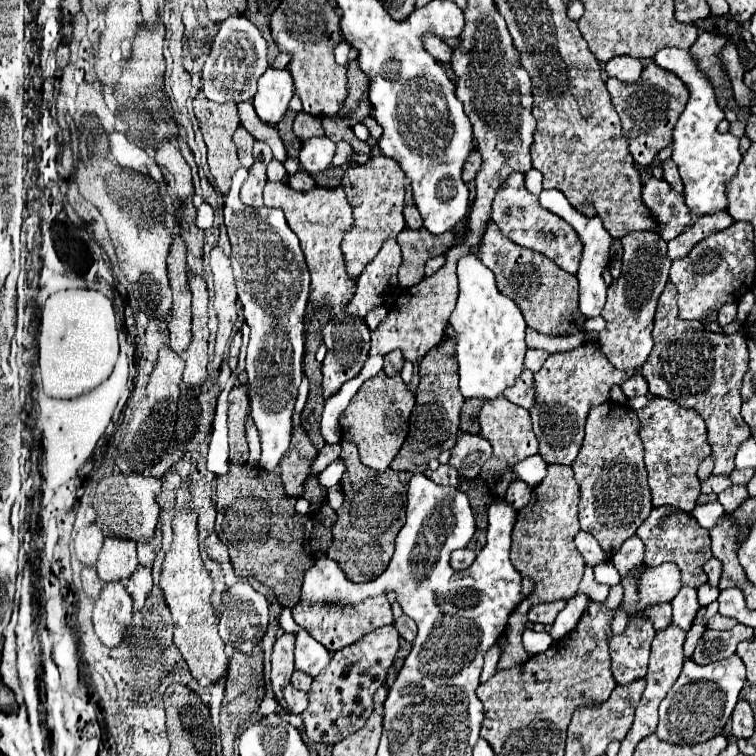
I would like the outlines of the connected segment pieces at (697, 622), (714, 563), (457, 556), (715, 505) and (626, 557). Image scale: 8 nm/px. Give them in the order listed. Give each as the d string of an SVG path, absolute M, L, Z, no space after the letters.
M702 607L698 610L697 615L694 619L693 626L687 632L685 642L683 645L684 649L684 660L689 659L699 642L699 639L703 636L706 626L704 626L704 615L706 613L706 607Z
M711 557L707 563L703 563L703 571L707 573L707 579L709 579L709 583L711 585L717 585L719 583L719 577L721 577L721 563L715 559L715 557Z
M457 549L451 553L451 567L453 569L467 569L475 561L475 551L471 549Z
M719 501L697 505L697 507L691 511L691 515L693 515L705 529L711 529L723 513L725 513L725 511L723 511L723 507L721 507Z
M633 535L623 543L619 553L615 553L611 557L611 563L617 567L621 579L625 579L627 575L635 575L637 569L641 565L645 565L643 553L645 553L645 545L641 543L641 539L637 535Z

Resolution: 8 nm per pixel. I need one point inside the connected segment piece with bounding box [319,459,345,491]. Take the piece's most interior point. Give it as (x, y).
(331, 475)

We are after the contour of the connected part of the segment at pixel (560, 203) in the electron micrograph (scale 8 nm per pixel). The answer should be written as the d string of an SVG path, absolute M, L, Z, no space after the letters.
M531 169L531 171L525 175L525 187L527 187L531 193L535 193L535 195L541 193L541 195L539 195L541 205L547 207L549 211L553 211L555 215L559 215L559 217L561 217L565 223L569 223L569 225L575 229L575 233L579 235L579 239L581 239L581 243L583 243L583 255L581 255L581 263L579 263L579 271L577 271L577 279L579 279L579 311L581 311L585 317L597 317L597 315L601 315L603 305L605 305L605 293L607 293L607 285L605 285L601 273L603 273L603 269L609 265L609 245L611 245L613 237L605 231L605 227L603 227L603 223L601 223L599 217L591 217L591 219L589 219L589 217L581 215L575 207L569 205L567 197L565 197L561 191L557 191L557 189L543 191L543 187L541 187L541 173L539 173L539 171Z

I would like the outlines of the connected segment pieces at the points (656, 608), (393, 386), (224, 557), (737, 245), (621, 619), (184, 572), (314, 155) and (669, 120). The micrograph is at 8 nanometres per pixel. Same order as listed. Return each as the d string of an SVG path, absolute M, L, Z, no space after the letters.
M671 603L653 605L647 609L647 615L651 617L655 631L661 631L661 629L669 627L669 623L671 623Z
M381 371L359 387L349 407L341 413L339 425L343 439L353 441L357 445L361 461L367 467L383 473L389 467L389 463L395 459L407 437L407 429L409 429L407 421L413 405L415 405L415 395L407 389L407 385L399 379L399 375L387 377Z
M211 533L211 535L205 539L205 545L209 545L209 559L213 559L213 561L217 561L217 563L229 563L227 547L219 541L217 533Z
M733 223L731 227L711 233L699 241L683 259L675 259L669 271L669 281L679 291L679 317L703 319L711 309L739 301L755 283L755 251L751 223Z
M618 608L615 610L614 618L611 623L611 629L614 634L621 634L625 630L628 622L628 615L623 608Z
M193 509L177 511L173 521L173 543L165 555L159 587L163 591L163 599L171 611L173 619L173 643L179 649L181 657L189 665L193 679L207 687L211 683L221 681L227 675L229 661L225 655L225 643L217 633L219 613L211 605L213 581L205 571L205 565L199 557L199 541L197 541L197 513Z
M311 137L311 139L303 141L299 161L307 173L317 173L317 171L329 169L333 155L335 155L335 143L331 139Z
M649 63L639 81L635 83L621 83L619 79L607 79L607 89L613 101L613 107L621 119L623 135L629 141L631 157L639 167L651 167L655 155L671 145L673 127L687 105L687 85L671 71L663 71L659 65Z

